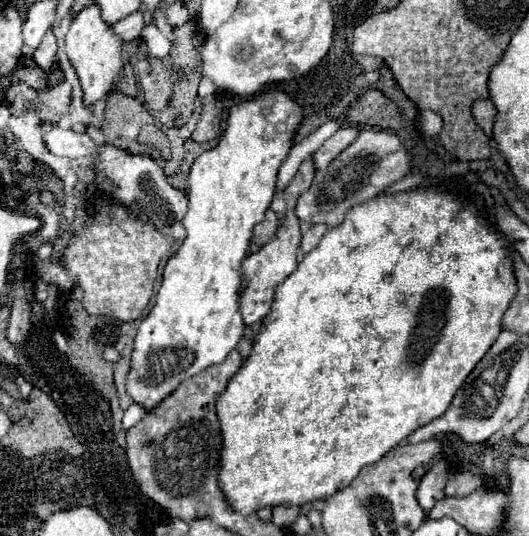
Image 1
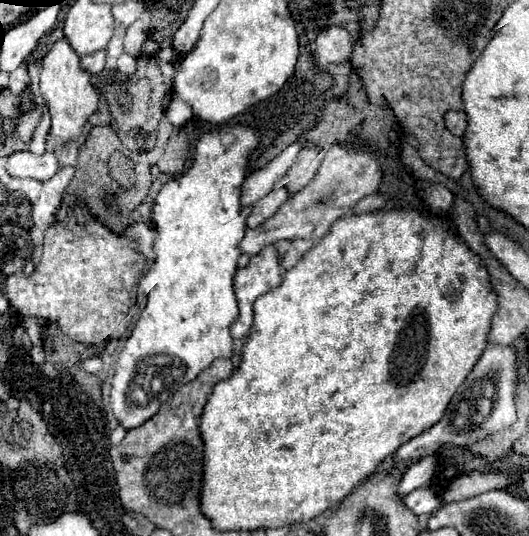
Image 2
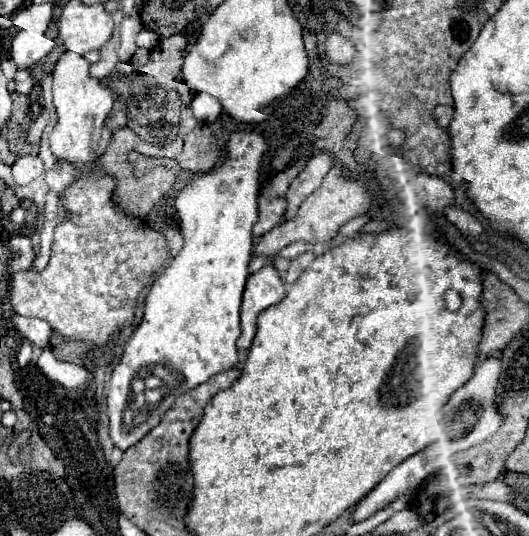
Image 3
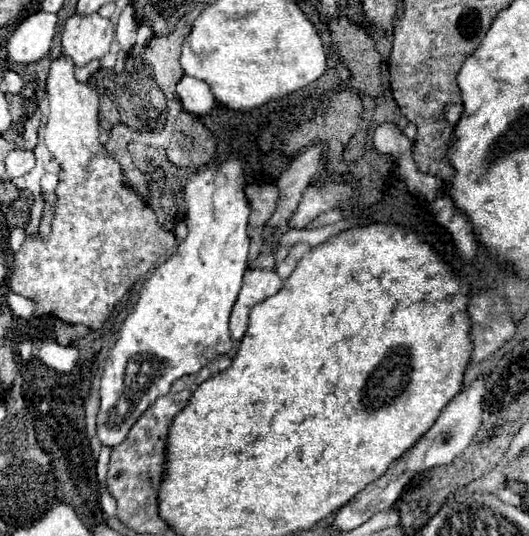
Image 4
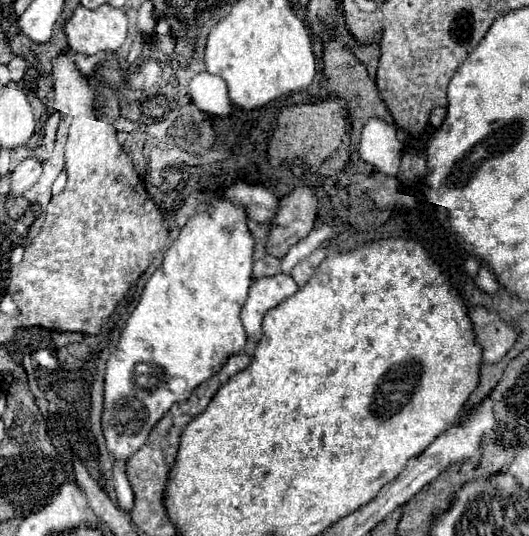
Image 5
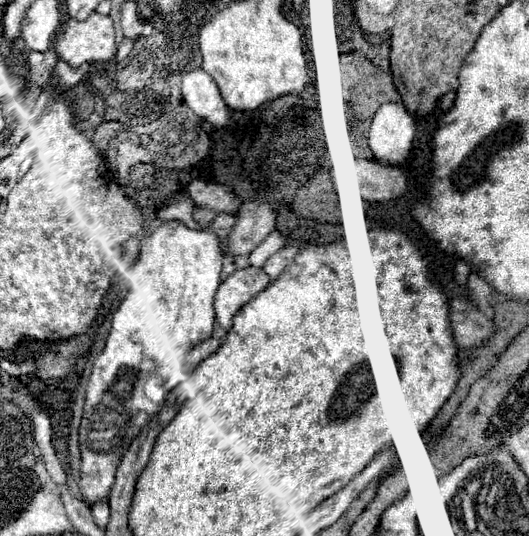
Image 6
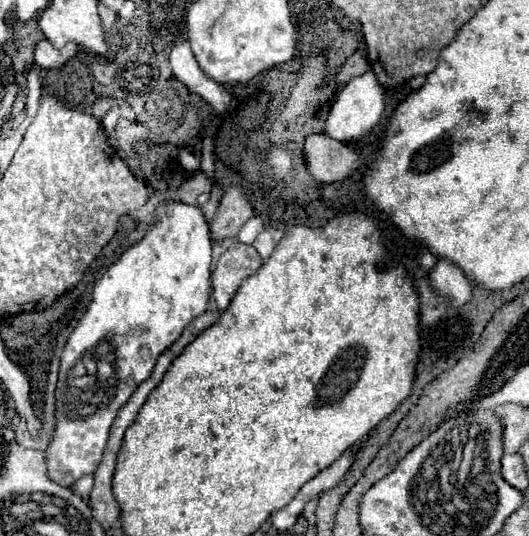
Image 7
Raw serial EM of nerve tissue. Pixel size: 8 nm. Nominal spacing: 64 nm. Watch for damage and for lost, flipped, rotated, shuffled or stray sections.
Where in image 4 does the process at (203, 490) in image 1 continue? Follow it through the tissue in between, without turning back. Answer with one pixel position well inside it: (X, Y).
(137, 466)

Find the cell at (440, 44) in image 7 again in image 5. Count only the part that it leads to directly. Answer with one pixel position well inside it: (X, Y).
(431, 27)

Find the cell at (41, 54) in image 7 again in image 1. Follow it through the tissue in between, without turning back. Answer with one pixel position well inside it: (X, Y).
(131, 28)

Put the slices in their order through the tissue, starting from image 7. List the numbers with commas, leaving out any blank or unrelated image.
7, 6, 5, 4, 3, 2, 1

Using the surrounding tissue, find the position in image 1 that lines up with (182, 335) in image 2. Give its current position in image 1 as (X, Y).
(195, 319)

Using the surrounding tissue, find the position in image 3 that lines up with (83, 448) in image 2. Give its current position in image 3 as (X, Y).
(84, 463)

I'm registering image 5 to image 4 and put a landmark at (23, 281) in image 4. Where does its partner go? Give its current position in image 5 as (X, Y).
(20, 293)

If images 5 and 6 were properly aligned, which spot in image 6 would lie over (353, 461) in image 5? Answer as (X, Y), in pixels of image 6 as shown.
(316, 457)

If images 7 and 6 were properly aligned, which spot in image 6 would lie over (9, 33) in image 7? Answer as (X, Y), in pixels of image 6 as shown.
(27, 59)

